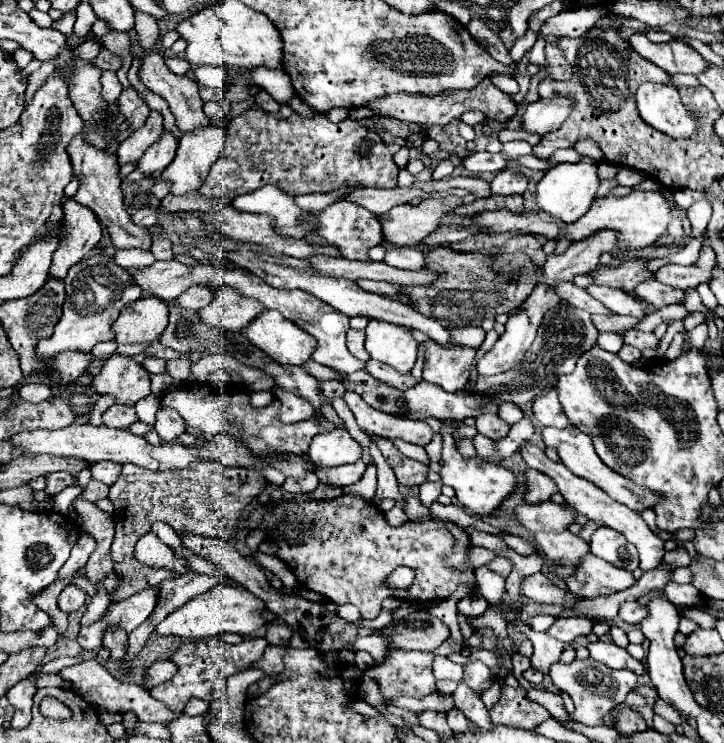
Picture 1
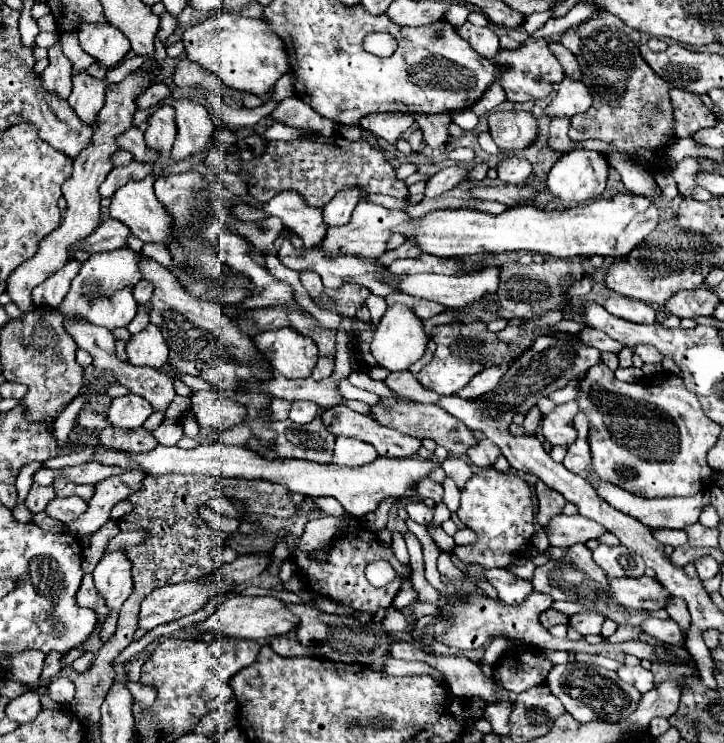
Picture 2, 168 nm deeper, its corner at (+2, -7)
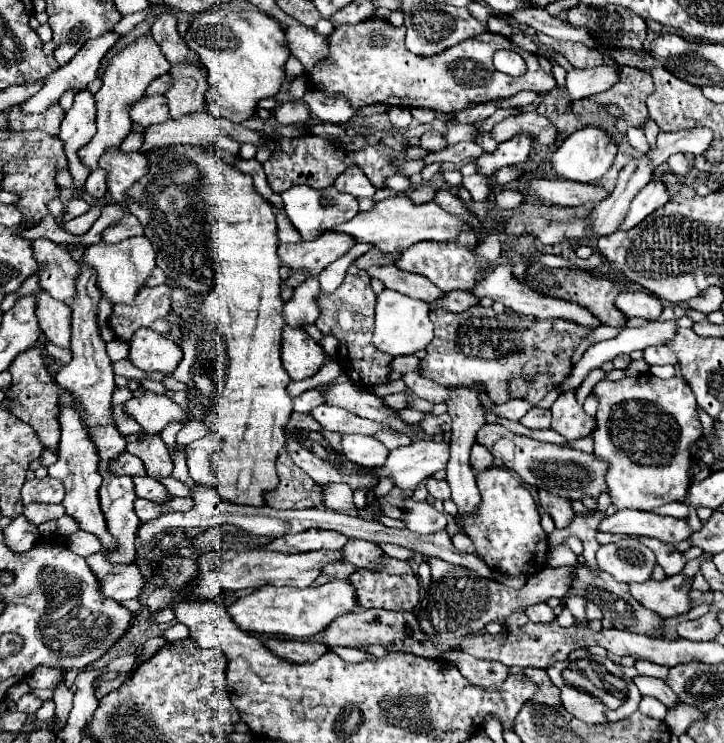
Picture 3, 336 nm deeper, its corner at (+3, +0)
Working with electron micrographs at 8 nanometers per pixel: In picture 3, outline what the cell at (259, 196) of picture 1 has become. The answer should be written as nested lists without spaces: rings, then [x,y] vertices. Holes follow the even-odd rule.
[[[295,185],[293,189],[287,189],[283,193],[279,193],[283,199],[283,207],[287,217],[291,219],[291,223],[295,225],[295,229],[299,231],[303,241],[311,241],[317,235],[321,235],[323,231],[331,229],[337,223],[349,221],[351,217],[355,217],[359,213],[357,207],[357,199],[351,195],[345,195],[341,191],[337,191],[335,187],[327,187],[327,189],[313,189],[309,185]]]

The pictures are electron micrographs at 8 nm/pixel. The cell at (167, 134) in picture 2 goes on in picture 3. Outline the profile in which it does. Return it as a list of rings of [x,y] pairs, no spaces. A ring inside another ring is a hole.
[[[161,95],[143,97],[141,101],[137,101],[131,107],[129,115],[131,115],[133,121],[137,121],[143,127],[149,127],[149,125],[155,125],[155,123],[163,123],[163,121],[169,119],[165,97],[161,97]]]

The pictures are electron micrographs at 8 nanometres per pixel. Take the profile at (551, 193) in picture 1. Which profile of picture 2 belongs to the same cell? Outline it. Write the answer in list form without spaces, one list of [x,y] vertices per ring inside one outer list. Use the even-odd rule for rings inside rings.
[[[570,150],[548,172],[548,190],[564,202],[586,202],[602,194],[608,162],[596,150]]]

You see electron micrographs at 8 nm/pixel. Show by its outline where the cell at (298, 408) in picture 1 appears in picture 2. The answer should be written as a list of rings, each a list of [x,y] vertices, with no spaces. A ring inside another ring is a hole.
[[[292,402],[290,410],[290,420],[296,424],[308,424],[318,416],[318,406],[310,402]]]

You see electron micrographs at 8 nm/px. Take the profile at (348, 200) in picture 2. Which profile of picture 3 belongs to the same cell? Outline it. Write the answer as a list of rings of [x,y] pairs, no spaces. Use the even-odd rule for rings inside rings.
[[[353,165],[353,169],[347,169],[345,173],[341,173],[335,181],[335,187],[341,193],[349,193],[353,197],[371,197],[377,189],[371,185],[371,181],[367,179],[367,175]]]

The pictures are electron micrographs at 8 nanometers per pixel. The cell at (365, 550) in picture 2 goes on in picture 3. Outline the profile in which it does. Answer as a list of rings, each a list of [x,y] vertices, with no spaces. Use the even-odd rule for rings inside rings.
[[[389,555],[381,557],[379,569],[359,569],[349,575],[351,585],[357,591],[357,603],[365,609],[381,607],[381,609],[393,609],[393,611],[413,611],[419,601],[419,583],[413,575],[407,561],[391,559]]]

